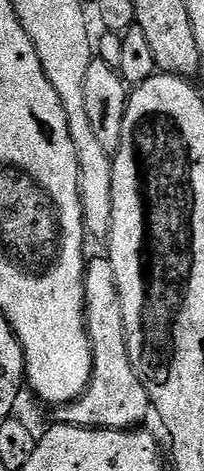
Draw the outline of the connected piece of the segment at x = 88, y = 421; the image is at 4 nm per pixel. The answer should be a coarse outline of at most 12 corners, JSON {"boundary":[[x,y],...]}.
{"boundary":[[108,258],[88,259],[88,388],[56,423],[136,429],[150,415],[130,365]]}

